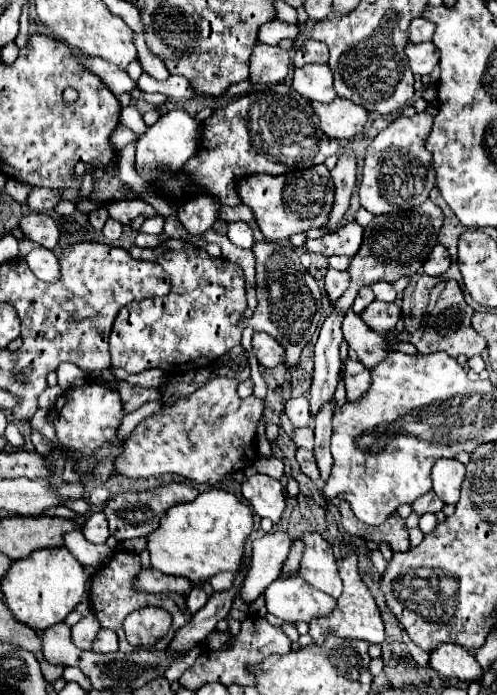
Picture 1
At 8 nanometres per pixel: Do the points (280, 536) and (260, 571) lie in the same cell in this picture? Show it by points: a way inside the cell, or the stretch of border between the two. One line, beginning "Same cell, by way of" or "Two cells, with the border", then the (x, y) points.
Same cell, by way of (263, 562)

